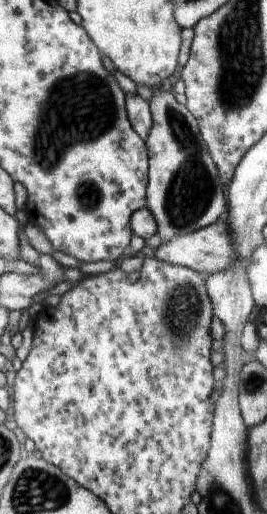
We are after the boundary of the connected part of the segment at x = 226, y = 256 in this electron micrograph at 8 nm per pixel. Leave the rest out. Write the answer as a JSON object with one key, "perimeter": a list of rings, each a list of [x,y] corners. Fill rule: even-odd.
{"perimeter":[[[217,222],[217,224],[213,223],[192,233],[173,237],[158,246],[154,256],[163,262],[187,266],[207,276],[207,274],[225,270],[225,267],[228,267],[234,259],[234,250],[230,243],[226,223]]]}

